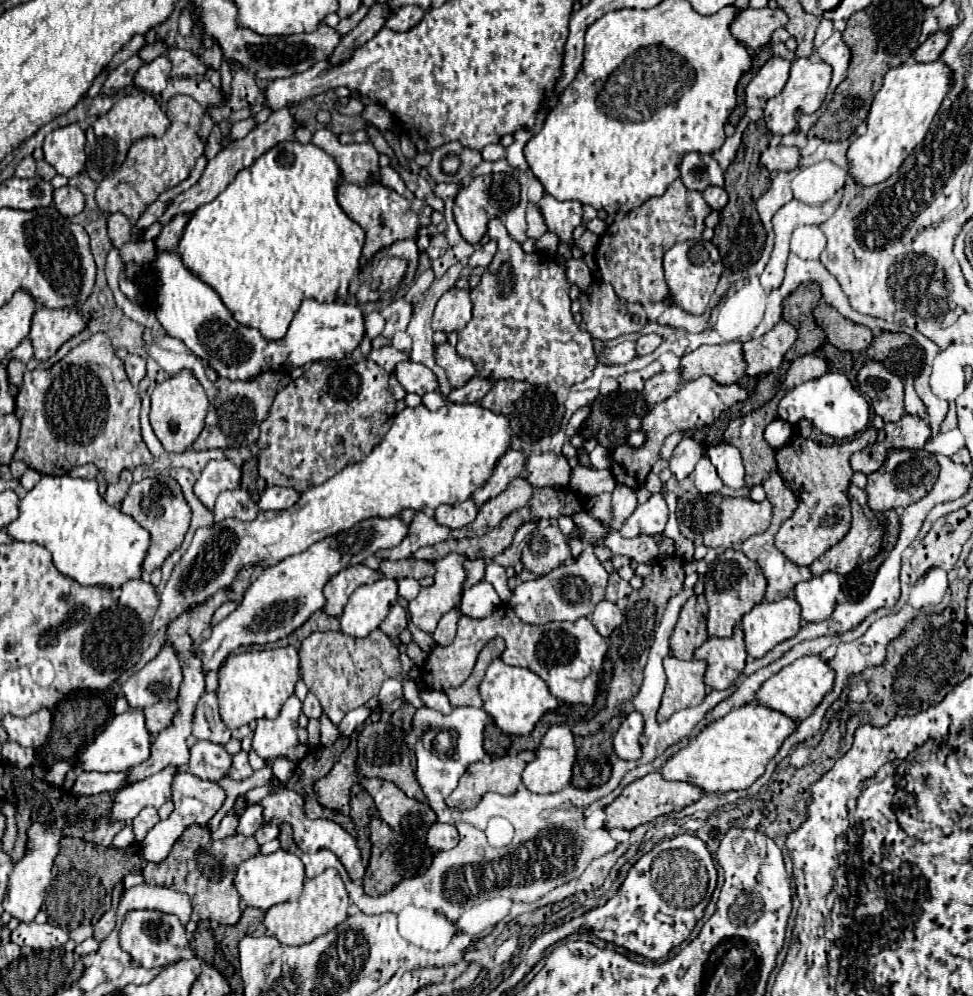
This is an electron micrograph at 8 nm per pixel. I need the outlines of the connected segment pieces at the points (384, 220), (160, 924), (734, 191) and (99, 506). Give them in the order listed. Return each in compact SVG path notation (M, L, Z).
M341 176L339 178L339 186L337 186L337 200L339 200L339 206L343 208L343 212L353 222L357 222L365 230L365 234L367 234L365 246L363 246L363 258L365 258L365 262L361 262L361 268L367 266L379 250L389 248L393 242L411 240L411 238L415 240L417 238L417 232L421 228L419 214L411 208L409 200L405 200L395 190L383 186L381 182L367 182L363 186L359 186L359 184L347 182Z
M137 910L125 914L125 920L119 930L119 944L127 954L131 954L131 958L141 968L149 970L149 968L161 968L177 962L181 950L187 946L187 936L185 936L185 926L177 920L177 916L165 912Z
M763 120L750 123L743 134L742 143L737 150L735 159L725 172L724 188L728 194L729 201L727 206L719 212L721 220L715 226L713 244L721 252L723 266L727 270L733 270L733 272L745 270L747 266L751 266L753 262L757 262L759 254L763 250L765 230L763 230L759 214L755 210L755 200L771 184L771 178L769 178L771 174L765 170L765 167L759 161L761 152L767 149L771 138L772 134L767 129Z
M41 476L39 484L27 492L27 496L19 502L19 518L7 526L7 534L13 540L21 542L37 542L45 546L51 556L55 568L63 574L79 582L81 586L105 586L119 588L127 580L141 576L141 562L149 548L149 532L141 528L131 516L123 514L119 508L109 506L97 492L95 480L85 478L69 478L69 476Z

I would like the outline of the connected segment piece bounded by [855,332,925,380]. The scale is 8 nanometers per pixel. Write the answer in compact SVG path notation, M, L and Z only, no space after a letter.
M881 332L873 338L871 346L855 358L855 368L865 364L867 360L887 362L887 370L907 380L909 376L919 376L923 370L923 348L907 334L891 334Z

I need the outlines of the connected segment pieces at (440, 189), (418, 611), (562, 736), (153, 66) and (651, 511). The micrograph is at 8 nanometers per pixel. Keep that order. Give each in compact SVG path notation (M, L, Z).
M437 184L435 194L437 194L439 198L447 198L447 196L453 198L453 196L461 190L461 186L463 186L463 184Z
M450 553L435 560L433 584L421 588L419 596L409 602L409 616L423 632L433 632L443 614L447 614L461 598L461 586L465 580L464 562L467 556Z
M551 726L541 740L535 760L521 774L527 790L535 794L553 794L569 784L575 764L575 744L569 726Z
M165 54L157 56L153 62L143 64L137 74L135 74L135 86L145 90L145 92L155 92L161 94L167 88L171 74L171 64Z
M653 494L645 504L639 504L635 512L625 520L619 530L623 538L635 538L641 534L655 536L665 530L667 524L667 504L661 494Z

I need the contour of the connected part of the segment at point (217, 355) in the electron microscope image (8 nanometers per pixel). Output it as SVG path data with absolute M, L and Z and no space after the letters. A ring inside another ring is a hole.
M161 252L157 254L153 274L157 276L157 284L153 284L153 290L157 294L157 320L161 326L181 342L207 366L211 366L221 378L227 380L253 380L253 376L259 376L261 372L281 372L281 370L293 370L299 366L307 366L309 362L319 360L341 360L347 354L351 354L363 334L363 312L359 306L343 304L343 302L331 302L331 304L319 304L315 300L305 300L301 308L297 310L289 332L281 340L267 340L261 336L257 328L249 328L239 324L233 314L225 308L219 294L201 282L197 276L193 276L181 262L177 254ZM255 362L255 368L237 370L239 366L251 366Z

